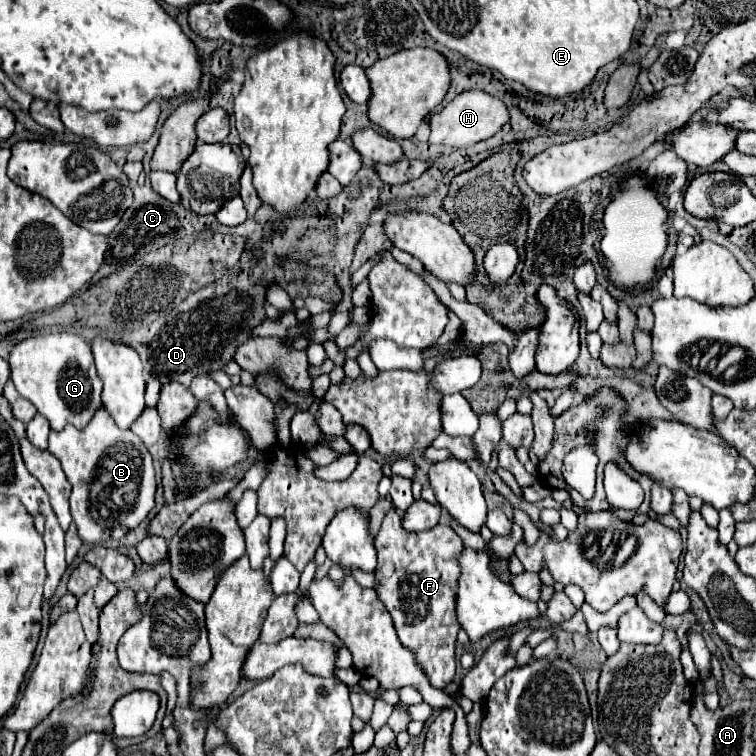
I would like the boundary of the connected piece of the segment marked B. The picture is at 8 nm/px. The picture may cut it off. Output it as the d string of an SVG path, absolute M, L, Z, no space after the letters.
M104 408L96 412L82 432L74 426L66 426L60 432L52 430L48 450L60 460L62 470L72 484L70 512L84 544L94 546L110 540L116 526L136 530L154 508L156 480L152 456L144 442L134 436L134 432L120 430Z

